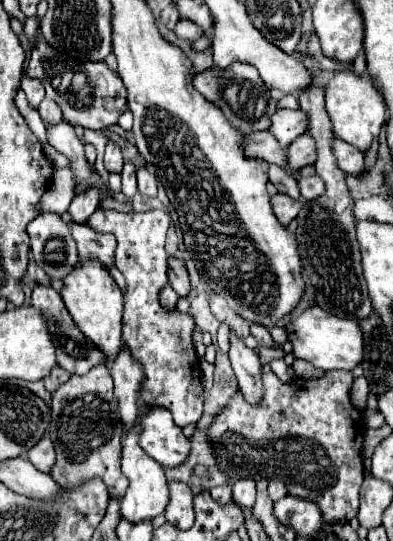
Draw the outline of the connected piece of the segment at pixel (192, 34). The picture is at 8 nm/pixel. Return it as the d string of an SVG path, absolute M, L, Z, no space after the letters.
M181 19L177 25L175 25L175 35L179 39L187 39L187 41L197 41L203 37L203 31L199 27L195 27L191 21L185 21Z

